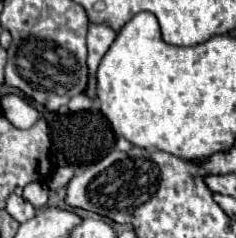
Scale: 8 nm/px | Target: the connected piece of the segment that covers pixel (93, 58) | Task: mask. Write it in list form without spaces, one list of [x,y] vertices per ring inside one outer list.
[[[89,23],[89,29],[87,29],[89,85],[87,85],[85,93],[91,95],[91,97],[95,97],[95,71],[97,71],[97,65],[103,59],[103,55],[107,53],[107,49],[111,47],[111,43],[115,41],[115,37],[117,37],[117,33],[109,25],[105,25],[105,23]]]

